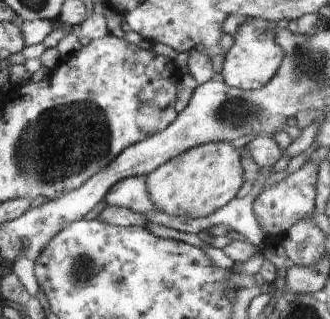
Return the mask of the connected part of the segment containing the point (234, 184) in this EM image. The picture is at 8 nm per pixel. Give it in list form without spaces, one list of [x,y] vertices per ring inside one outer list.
[[[229,141],[208,142],[198,147],[193,147],[184,153],[175,155],[167,163],[157,167],[149,176],[147,176],[147,191],[153,201],[153,205],[158,211],[169,215],[191,215],[193,218],[207,217],[221,209],[227,201],[236,199],[239,189],[245,179],[243,171],[242,158],[238,149],[234,149]]]

